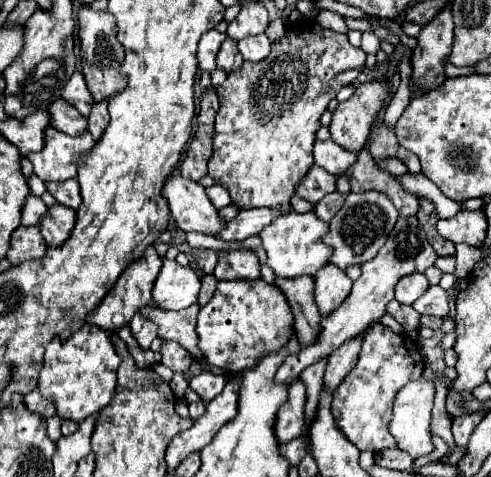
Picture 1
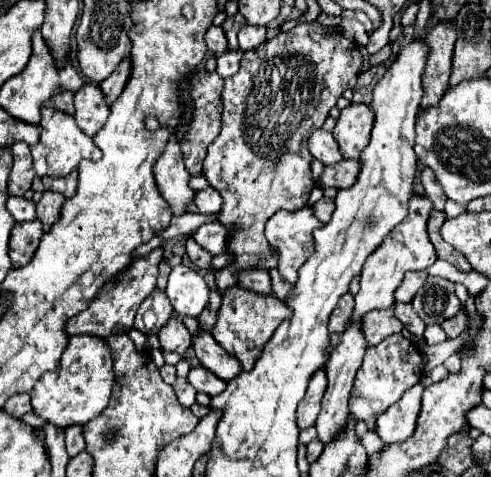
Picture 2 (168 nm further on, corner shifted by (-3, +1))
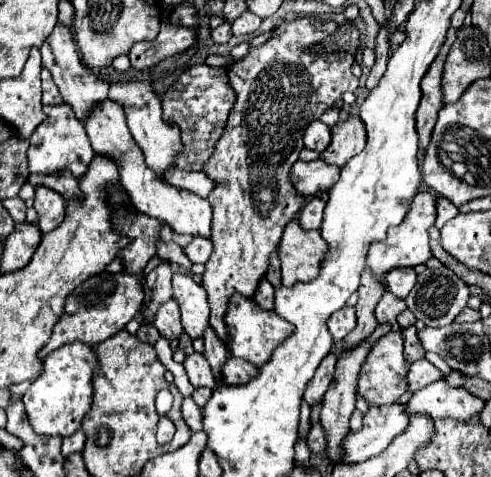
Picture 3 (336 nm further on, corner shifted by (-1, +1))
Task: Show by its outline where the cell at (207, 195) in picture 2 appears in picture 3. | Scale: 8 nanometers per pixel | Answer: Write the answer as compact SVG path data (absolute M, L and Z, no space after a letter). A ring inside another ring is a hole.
M109 98L95 104L89 110L87 118L83 120L83 128L89 136L89 142L95 150L95 154L109 156L119 164L123 188L127 190L133 206L139 212L167 222L171 226L171 230L179 232L179 234L191 234L191 236L209 236L211 234L211 206L209 206L209 202L189 190L181 190L181 188L175 188L175 186L163 182L151 168L145 166L143 152L131 138L121 104L109 100Z

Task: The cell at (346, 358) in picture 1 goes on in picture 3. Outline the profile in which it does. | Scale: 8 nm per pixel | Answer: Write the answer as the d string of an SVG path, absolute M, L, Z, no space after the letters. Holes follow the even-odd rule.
M385 292L375 308L375 318L379 324L389 324L391 330L399 330L399 324L397 324L397 314L401 314L405 310L405 302L395 298L391 292Z

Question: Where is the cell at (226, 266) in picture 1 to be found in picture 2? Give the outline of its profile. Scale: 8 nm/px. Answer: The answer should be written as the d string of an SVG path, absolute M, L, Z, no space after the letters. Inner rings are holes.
M245 270L241 272L239 284L257 294L271 294L271 278L267 270Z

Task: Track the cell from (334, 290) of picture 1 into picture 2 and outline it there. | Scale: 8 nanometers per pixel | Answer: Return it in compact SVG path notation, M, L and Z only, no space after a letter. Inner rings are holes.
M347 292L341 300L339 300L339 304L337 304L337 308L333 310L333 314L331 314L331 320L329 320L329 332L331 334L343 334L345 330L347 330L347 324L349 324L349 318L351 318L351 314L353 314L353 296Z

